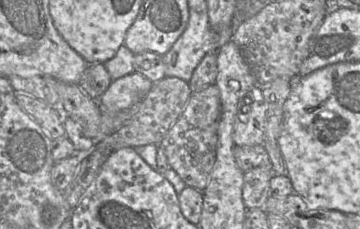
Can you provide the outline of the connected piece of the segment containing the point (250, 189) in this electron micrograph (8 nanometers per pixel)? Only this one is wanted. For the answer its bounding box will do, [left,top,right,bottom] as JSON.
[242,167,273,209]

